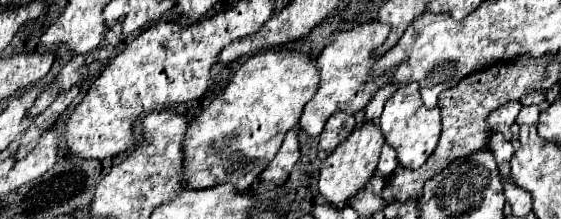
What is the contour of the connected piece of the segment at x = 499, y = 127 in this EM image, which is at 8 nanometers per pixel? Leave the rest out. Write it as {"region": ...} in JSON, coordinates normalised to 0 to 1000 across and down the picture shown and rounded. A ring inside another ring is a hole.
{"region":[[[909,461],[909,470],[888,489],[881,516],[873,516],[873,534],[870,534],[870,589],[873,589],[873,607],[895,607],[909,644],[913,635],[909,580],[913,580],[927,489],[930,479],[923,461]]]}

